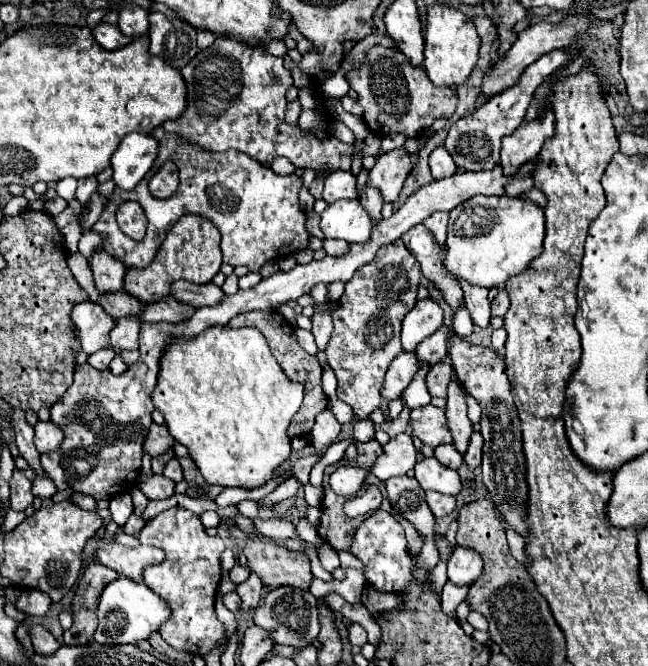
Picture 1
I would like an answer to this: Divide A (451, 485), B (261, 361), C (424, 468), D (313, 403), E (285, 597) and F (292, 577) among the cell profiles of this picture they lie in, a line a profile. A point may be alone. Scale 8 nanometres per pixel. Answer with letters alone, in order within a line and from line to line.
A C
B
D
E
F

